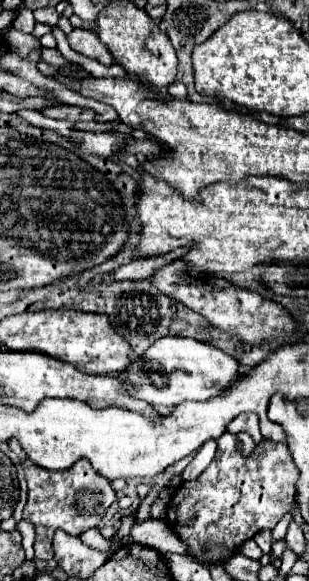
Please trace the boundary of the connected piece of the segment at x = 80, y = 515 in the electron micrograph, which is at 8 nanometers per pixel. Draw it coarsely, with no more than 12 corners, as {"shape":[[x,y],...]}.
{"shape":[[88,460],[54,472],[26,466],[24,520],[34,552],[52,534],[80,536],[104,518],[116,490]]}

